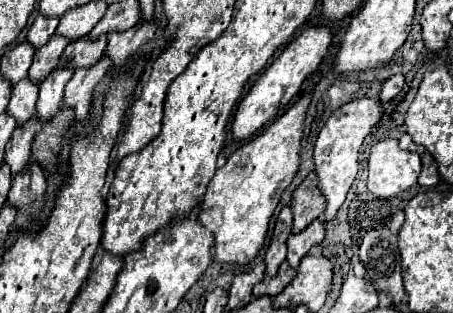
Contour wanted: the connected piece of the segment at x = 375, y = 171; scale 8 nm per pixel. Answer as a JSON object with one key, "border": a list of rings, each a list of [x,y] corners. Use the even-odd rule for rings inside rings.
{"border":[[[396,139],[378,141],[368,157],[368,191],[380,199],[396,197],[418,181],[420,169],[418,153],[402,151]]]}

